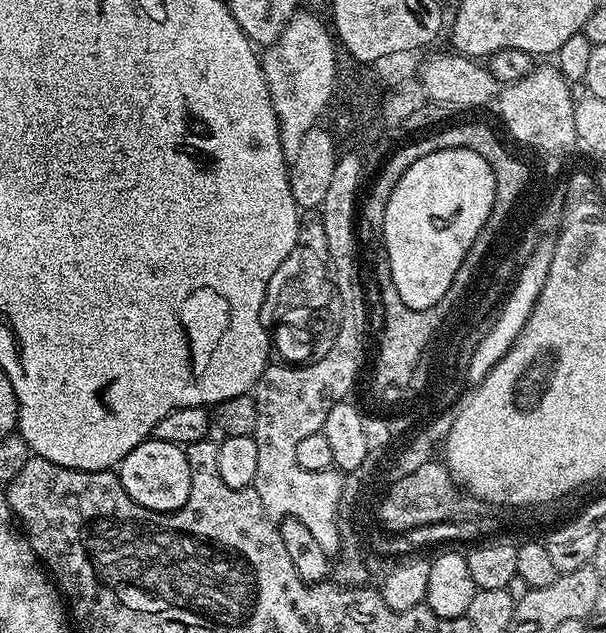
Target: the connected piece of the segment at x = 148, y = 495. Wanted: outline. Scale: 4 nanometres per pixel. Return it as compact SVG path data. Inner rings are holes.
M155 438L142 441L120 460L118 475L126 494L130 494L138 506L146 506L146 510L177 512L186 498L190 498L190 462L187 451L179 444Z

